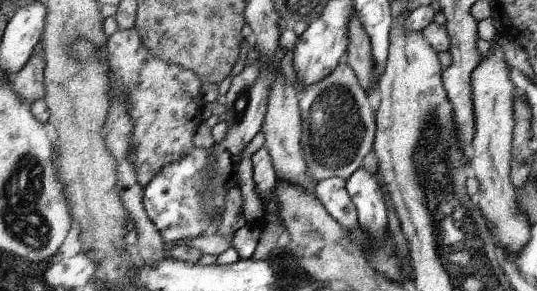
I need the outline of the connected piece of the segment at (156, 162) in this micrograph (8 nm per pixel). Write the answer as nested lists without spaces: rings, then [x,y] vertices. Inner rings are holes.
[[[136,27],[116,30],[108,38],[107,60],[112,72],[112,84],[126,90],[130,118],[134,122],[130,160],[136,168],[138,181],[146,189],[148,182],[161,169],[176,160],[182,160],[192,150],[192,138],[202,122],[200,80],[190,69],[156,58],[142,46]]]

